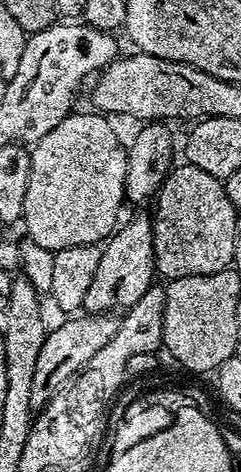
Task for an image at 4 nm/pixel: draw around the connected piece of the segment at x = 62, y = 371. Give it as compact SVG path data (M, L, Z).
M94 313L92 315L73 315L62 325L48 330L45 342L35 362L35 379L31 382L31 403L34 407L46 405L60 389L65 388L100 349L107 347L115 335L119 321L111 313Z

